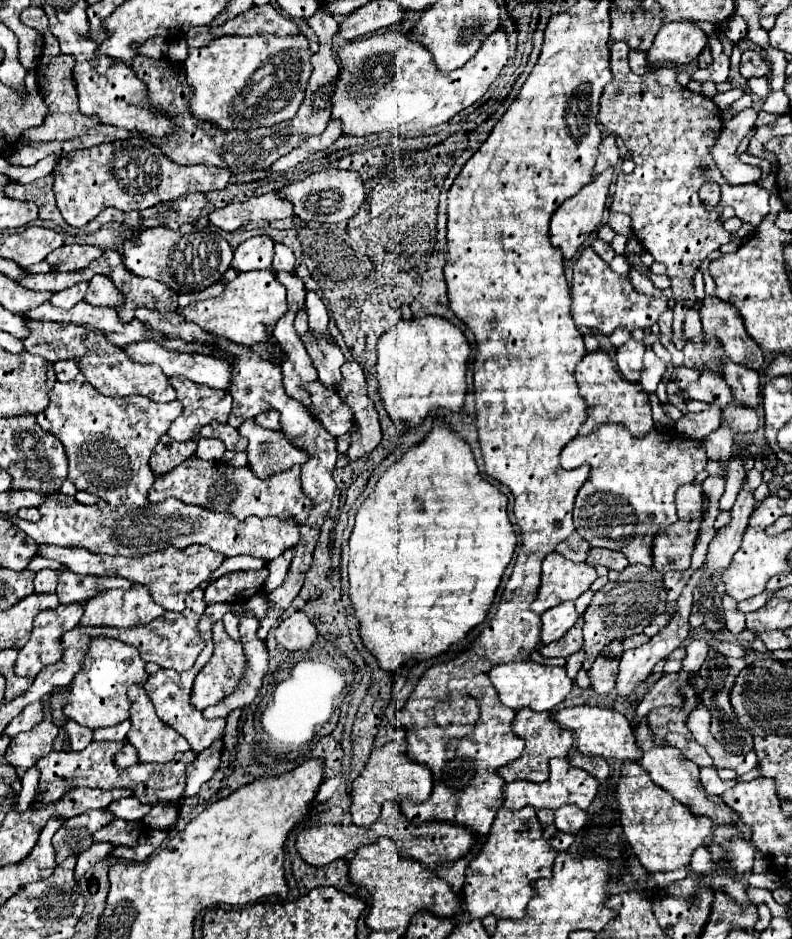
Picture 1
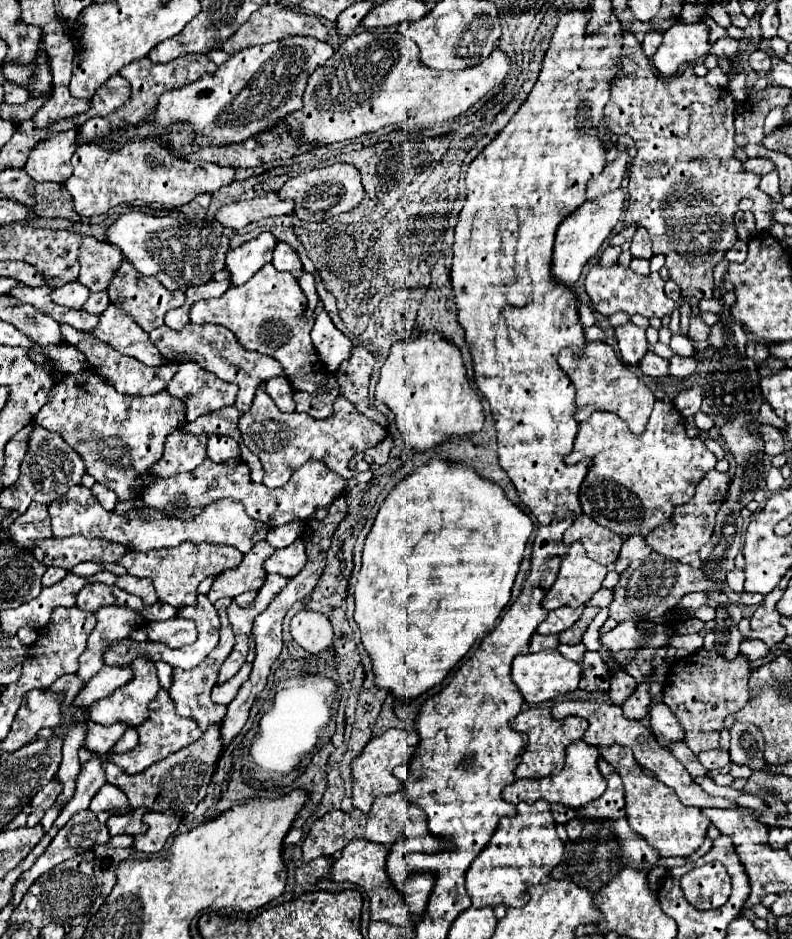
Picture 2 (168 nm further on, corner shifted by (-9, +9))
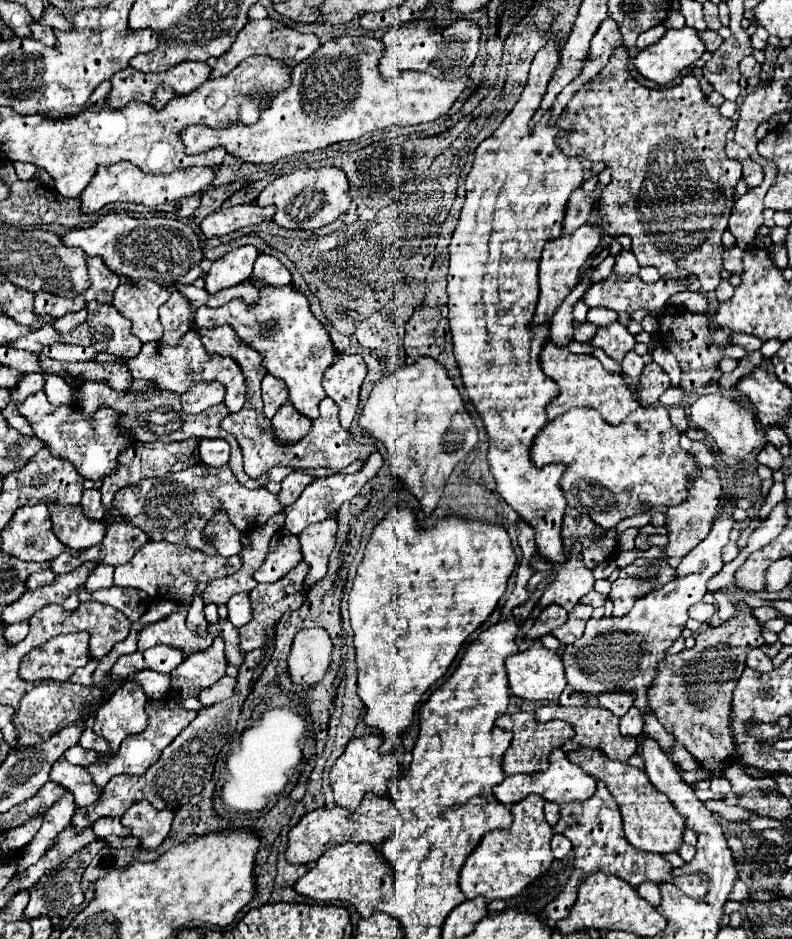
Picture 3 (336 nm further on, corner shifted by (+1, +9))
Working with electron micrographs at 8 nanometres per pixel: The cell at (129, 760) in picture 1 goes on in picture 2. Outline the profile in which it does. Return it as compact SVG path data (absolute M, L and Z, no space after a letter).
M131 727L131 729L127 729L125 735L115 743L113 753L125 753L125 751L131 751L131 749L135 749L135 745L137 745L137 731Z

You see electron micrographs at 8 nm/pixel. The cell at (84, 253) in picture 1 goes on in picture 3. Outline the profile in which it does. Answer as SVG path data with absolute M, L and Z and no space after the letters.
M87 257L87 269L89 269L89 289L83 293L85 301L101 301L109 303L113 299L113 291L119 285L119 277L115 273L109 273L105 261L101 257Z

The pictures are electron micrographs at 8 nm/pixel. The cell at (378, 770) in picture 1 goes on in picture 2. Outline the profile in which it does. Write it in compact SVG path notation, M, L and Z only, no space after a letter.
M387 729L381 737L373 737L369 745L363 749L361 755L357 755L351 763L351 775L353 775L353 807L361 809L363 813L369 813L371 803L377 795L389 795L401 789L401 781L393 775L393 769L397 765L407 764L411 761L413 749L407 745L407 731L405 729Z

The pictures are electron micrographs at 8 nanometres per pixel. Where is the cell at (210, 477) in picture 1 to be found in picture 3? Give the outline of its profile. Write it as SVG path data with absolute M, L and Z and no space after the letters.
M197 463L185 471L169 473L165 477L153 477L139 481L115 495L113 509L109 515L119 515L133 525L141 527L149 539L153 541L169 541L169 543L183 543L187 547L197 547L207 555L217 556L214 547L205 545L201 539L201 529L213 517L215 509L223 509L229 513L229 519L241 531L253 531L261 527L273 515L285 511L285 505L277 499L277 495L269 493L265 487L259 489L245 489L239 485L235 475L231 473L229 465L219 469L207 467L205 463Z

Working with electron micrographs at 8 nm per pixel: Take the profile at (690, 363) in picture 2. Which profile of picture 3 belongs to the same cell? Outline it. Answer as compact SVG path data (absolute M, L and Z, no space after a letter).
M647 363L639 379L639 401L641 405L655 405L663 391L669 387L669 375L657 363Z

